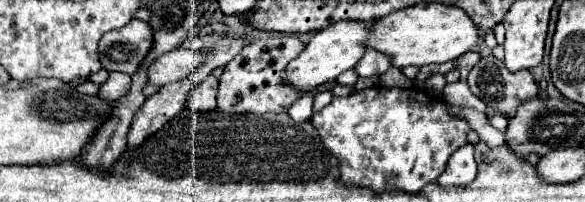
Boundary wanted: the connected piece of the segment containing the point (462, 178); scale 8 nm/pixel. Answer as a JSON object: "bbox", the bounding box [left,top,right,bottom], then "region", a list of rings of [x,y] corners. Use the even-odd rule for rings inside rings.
{"bbox":[438,144,476,186],"region":[[[466,144],[452,158],[448,160],[448,170],[440,174],[438,184],[442,186],[466,186],[476,178],[476,160],[474,160],[474,146]]]}

